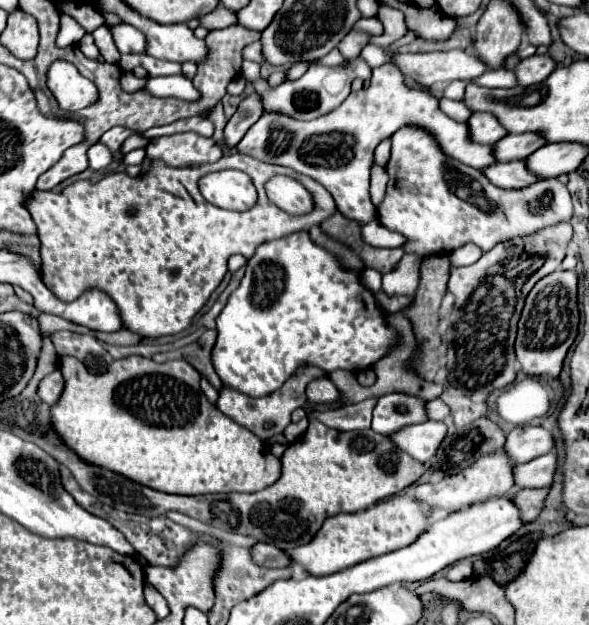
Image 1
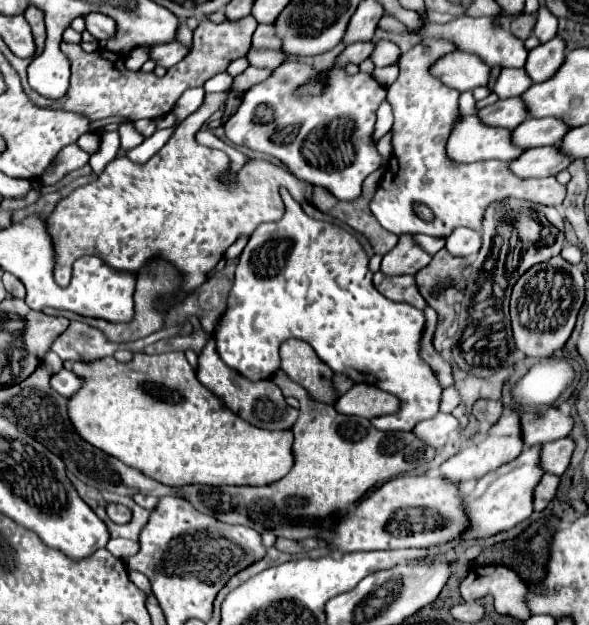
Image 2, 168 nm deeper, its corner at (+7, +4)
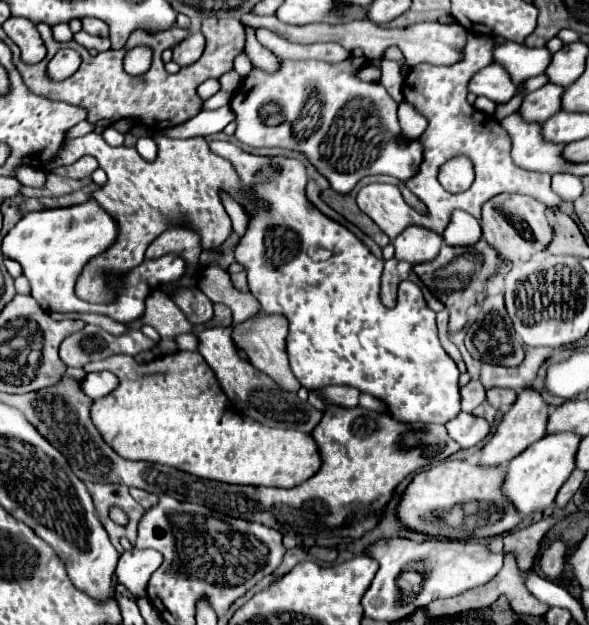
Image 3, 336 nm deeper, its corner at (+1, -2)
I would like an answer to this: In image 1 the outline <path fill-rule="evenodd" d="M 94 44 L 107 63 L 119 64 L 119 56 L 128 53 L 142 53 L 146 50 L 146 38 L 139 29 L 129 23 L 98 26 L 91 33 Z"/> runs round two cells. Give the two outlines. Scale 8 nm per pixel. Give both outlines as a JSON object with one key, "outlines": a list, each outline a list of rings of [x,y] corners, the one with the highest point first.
{"outlines":[[[[129,23],[109,25],[114,43],[119,54],[142,53],[146,50],[146,38],[139,29]]],[[[108,23],[98,26],[91,35],[93,35],[94,44],[96,44],[99,55],[102,55],[104,61],[119,64],[120,54],[114,43]]]]}

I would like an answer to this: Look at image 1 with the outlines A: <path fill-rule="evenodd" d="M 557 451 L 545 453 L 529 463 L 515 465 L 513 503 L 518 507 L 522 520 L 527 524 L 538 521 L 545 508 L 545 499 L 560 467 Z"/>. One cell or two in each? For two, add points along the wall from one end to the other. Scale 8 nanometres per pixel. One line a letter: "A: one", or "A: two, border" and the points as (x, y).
A: two, border (549, 486), (532, 487), (516, 489)

